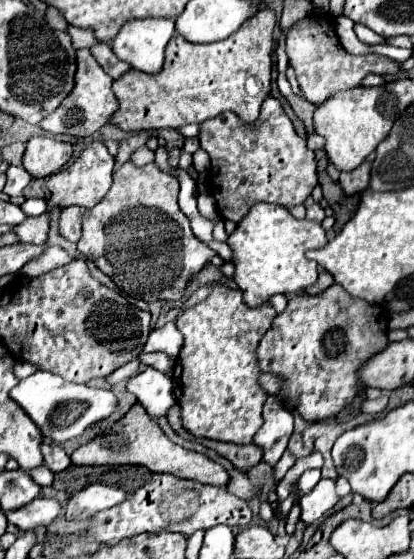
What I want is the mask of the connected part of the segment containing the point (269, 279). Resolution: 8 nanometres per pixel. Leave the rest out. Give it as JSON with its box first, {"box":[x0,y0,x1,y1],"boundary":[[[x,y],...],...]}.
{"box":[226,203,328,307],"boundary":[[[256,203],[250,213],[236,225],[234,233],[226,239],[232,249],[234,281],[244,293],[248,307],[258,307],[276,293],[296,295],[304,293],[308,285],[318,279],[318,265],[306,259],[308,249],[320,249],[328,243],[326,231],[320,223],[308,219],[294,219],[288,209],[270,203]]]}

